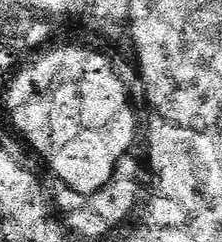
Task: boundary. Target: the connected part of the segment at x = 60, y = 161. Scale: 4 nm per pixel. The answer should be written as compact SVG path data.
M83 129L66 147L53 152L52 162L48 165L48 173L52 178L48 181L48 189L52 192L52 201L65 214L71 215L91 202L92 196L102 187L106 187L117 176L116 160L110 155L110 143L107 132L103 129Z

